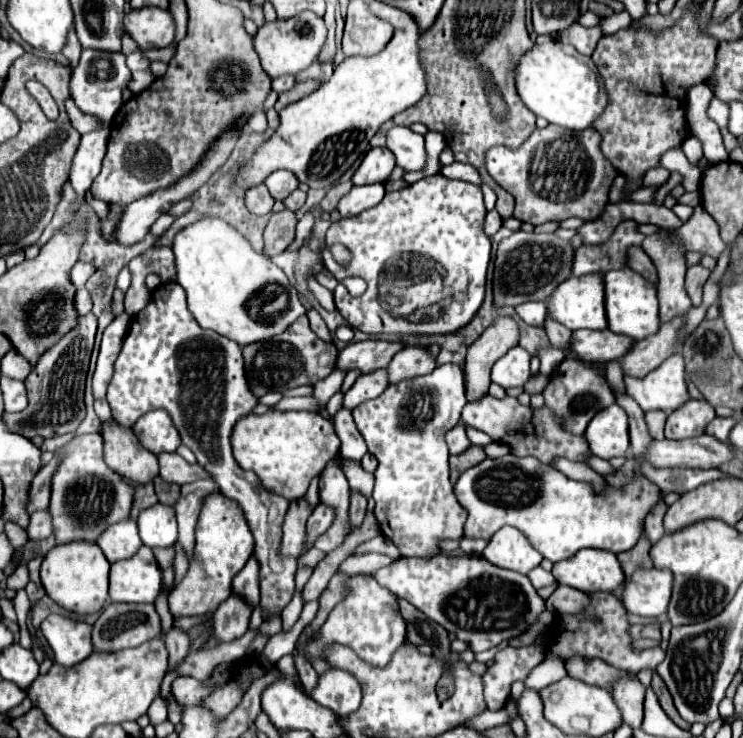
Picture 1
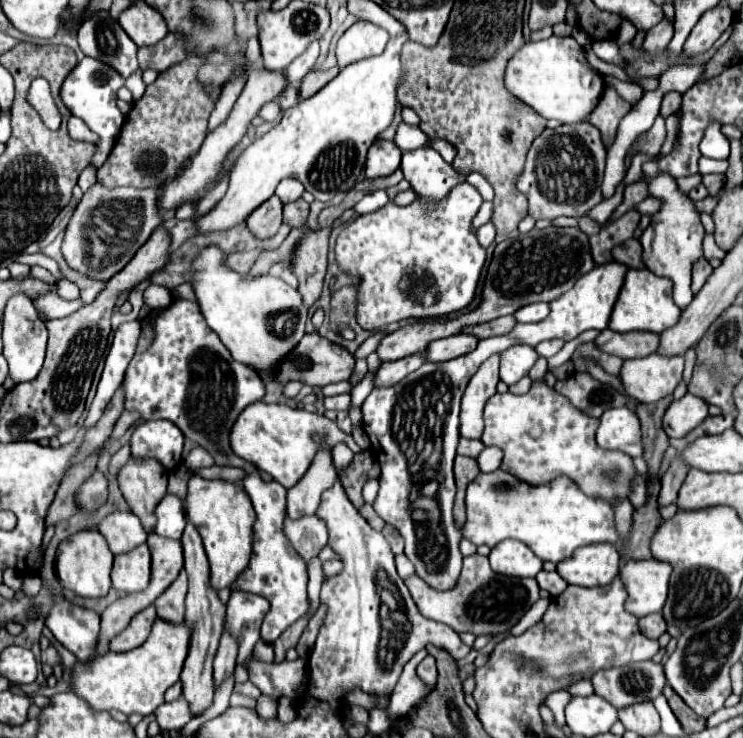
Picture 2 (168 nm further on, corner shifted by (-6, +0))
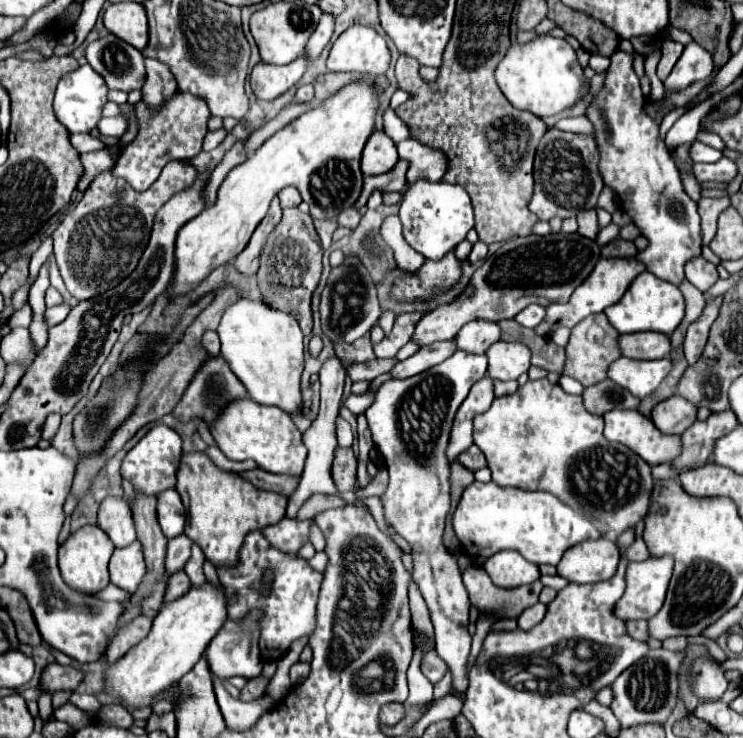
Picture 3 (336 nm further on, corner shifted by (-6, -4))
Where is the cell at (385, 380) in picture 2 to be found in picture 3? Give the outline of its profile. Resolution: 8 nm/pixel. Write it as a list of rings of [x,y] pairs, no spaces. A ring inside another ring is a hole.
[[[455,339],[431,343],[431,345],[427,345],[427,347],[421,347],[413,357],[397,363],[391,373],[393,373],[393,377],[399,377],[399,379],[413,377],[413,375],[417,375],[417,373],[427,371],[427,369],[433,367],[433,365],[439,365],[441,361],[445,361],[447,357],[451,357],[455,351],[457,351]]]

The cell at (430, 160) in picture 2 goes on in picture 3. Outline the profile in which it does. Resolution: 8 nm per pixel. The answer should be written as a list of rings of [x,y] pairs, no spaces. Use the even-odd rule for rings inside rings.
[[[417,181],[409,185],[409,191],[405,195],[405,201],[399,209],[401,225],[403,225],[403,237],[405,241],[419,251],[427,259],[443,259],[449,251],[453,251],[473,229],[473,207],[467,191],[457,185],[449,183],[429,183],[429,181]]]

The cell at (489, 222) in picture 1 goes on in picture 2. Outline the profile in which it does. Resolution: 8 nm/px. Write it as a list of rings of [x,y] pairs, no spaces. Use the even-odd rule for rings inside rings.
[[[491,221],[477,229],[477,237],[479,237],[479,243],[483,243],[483,247],[489,247],[495,241],[495,235],[497,235],[497,231],[495,231],[495,225]]]

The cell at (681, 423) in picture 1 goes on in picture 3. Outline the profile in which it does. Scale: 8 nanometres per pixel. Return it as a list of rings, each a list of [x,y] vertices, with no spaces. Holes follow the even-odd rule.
[[[673,395],[671,399],[665,399],[653,407],[651,421],[667,435],[683,433],[687,427],[691,427],[691,423],[695,423],[695,413],[697,409],[693,403],[687,403],[683,397]]]

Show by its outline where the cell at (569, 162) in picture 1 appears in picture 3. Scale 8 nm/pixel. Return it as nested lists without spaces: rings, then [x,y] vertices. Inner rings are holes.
[[[549,129],[535,155],[535,193],[529,203],[529,209],[539,215],[541,221],[553,217],[575,217],[579,211],[593,209],[597,197],[603,189],[603,179],[597,169],[599,153],[591,135],[565,133],[559,129]]]

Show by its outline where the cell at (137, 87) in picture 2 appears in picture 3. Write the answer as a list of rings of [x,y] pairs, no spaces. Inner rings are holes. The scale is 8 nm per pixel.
[[[117,115],[117,117],[107,117],[107,119],[101,119],[99,121],[99,131],[103,135],[111,135],[111,137],[121,137],[127,129],[127,119],[123,115]]]

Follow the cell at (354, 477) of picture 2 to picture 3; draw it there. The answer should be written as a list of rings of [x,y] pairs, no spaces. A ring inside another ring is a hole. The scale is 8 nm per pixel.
[[[345,447],[335,449],[331,477],[333,477],[333,483],[339,493],[353,491],[353,485],[357,481],[357,457],[355,457],[353,449],[345,449]]]

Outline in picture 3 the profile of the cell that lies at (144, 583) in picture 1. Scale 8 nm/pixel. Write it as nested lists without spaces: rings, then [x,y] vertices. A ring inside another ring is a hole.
[[[135,541],[127,547],[115,549],[109,563],[109,573],[111,573],[111,583],[133,593],[145,575],[145,559],[141,543]]]

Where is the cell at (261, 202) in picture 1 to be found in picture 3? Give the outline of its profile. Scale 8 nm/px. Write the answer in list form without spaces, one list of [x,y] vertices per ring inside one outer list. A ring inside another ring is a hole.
[[[275,197],[271,201],[271,207],[269,207],[269,213],[267,217],[259,223],[259,227],[255,229],[249,245],[245,247],[243,253],[237,255],[235,259],[235,269],[243,275],[243,277],[251,277],[255,275],[255,271],[259,269],[259,251],[263,249],[263,243],[267,239],[267,235],[275,229],[275,225],[279,223],[281,219],[281,207],[279,207],[279,199]]]

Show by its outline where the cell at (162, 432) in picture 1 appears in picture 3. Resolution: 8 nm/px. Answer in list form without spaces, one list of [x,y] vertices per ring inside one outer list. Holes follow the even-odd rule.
[[[155,425],[149,433],[125,455],[121,465],[121,477],[131,481],[137,493],[157,495],[175,487],[175,473],[181,459],[181,437],[167,425]]]

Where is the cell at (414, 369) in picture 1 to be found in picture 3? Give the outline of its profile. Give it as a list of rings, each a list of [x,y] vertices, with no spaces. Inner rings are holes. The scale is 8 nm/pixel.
[[[485,319],[467,323],[455,337],[457,349],[471,351],[471,353],[485,353],[489,349],[489,345],[493,345],[499,339],[501,339],[499,323],[485,321]]]

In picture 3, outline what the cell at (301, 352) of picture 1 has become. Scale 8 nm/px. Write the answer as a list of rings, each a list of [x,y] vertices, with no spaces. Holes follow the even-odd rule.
[[[395,357],[391,359],[373,359],[367,363],[357,363],[357,365],[349,365],[347,373],[351,375],[353,381],[371,381],[383,373],[389,373],[399,361]]]

